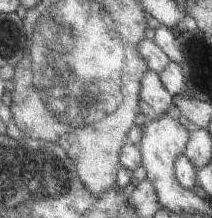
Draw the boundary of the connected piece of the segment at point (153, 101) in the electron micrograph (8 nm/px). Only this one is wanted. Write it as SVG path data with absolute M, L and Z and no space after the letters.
M150 69L142 76L139 96L141 112L148 120L162 117L173 103L173 95L166 91L160 76Z

